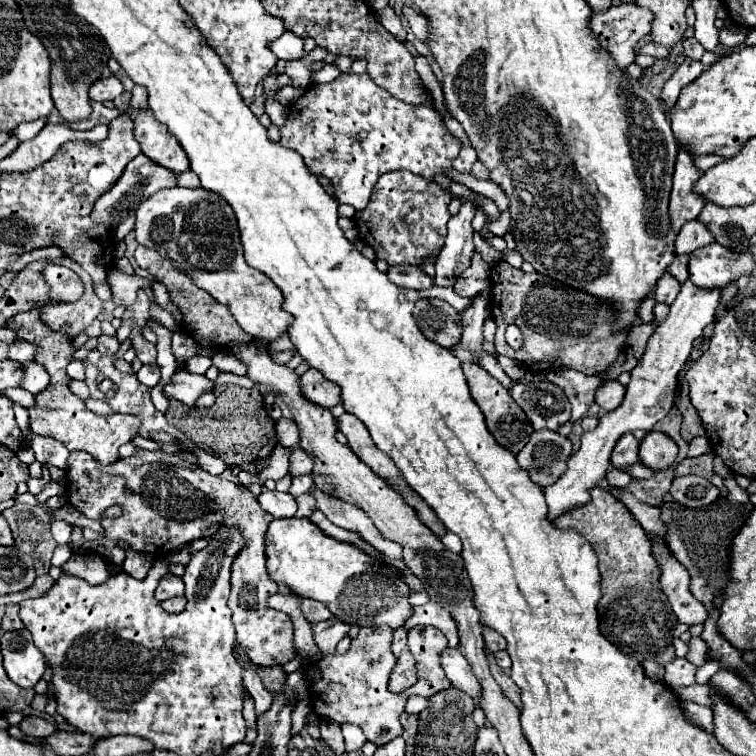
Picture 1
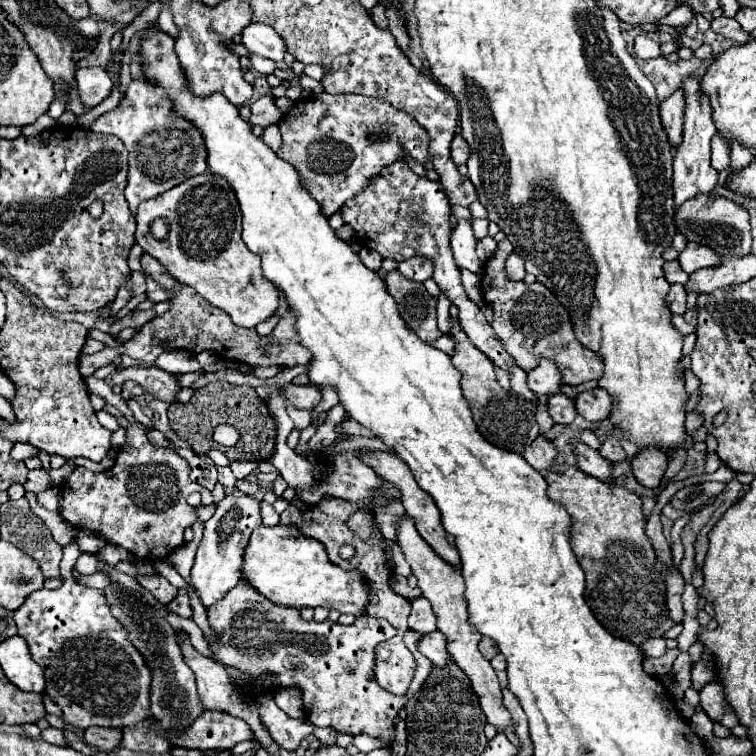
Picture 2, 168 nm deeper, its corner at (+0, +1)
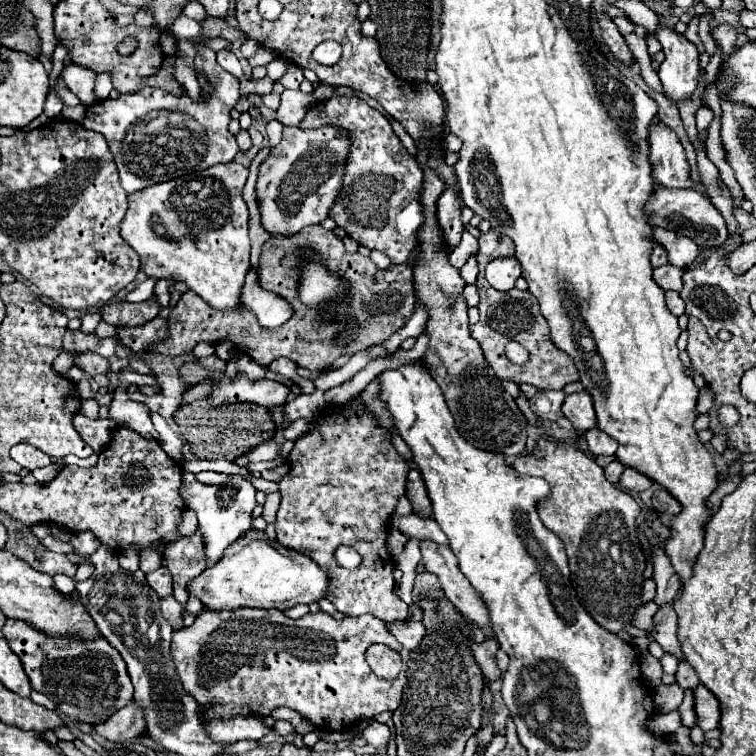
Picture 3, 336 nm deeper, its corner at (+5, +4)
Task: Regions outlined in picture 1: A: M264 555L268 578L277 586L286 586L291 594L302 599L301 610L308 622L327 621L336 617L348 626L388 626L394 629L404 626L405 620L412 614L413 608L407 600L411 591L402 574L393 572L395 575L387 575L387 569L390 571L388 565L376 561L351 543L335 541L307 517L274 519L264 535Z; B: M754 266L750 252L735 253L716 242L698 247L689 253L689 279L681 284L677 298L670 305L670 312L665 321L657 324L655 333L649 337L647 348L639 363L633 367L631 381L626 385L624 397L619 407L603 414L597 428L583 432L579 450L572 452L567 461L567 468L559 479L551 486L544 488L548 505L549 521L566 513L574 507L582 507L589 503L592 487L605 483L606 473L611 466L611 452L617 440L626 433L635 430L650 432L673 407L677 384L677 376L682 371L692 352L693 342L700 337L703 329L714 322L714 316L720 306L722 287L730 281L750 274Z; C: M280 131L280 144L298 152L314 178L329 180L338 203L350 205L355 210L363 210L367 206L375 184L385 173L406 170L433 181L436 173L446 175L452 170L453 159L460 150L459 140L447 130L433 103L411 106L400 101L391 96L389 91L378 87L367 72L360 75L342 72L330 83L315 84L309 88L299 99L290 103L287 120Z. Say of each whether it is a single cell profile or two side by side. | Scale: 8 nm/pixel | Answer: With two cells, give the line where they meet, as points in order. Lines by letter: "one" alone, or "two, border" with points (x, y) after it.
A: two, border (302, 600), (305, 597), (319, 600), (334, 616)
B: two, border (688, 279), (703, 288), (721, 288)
C: one

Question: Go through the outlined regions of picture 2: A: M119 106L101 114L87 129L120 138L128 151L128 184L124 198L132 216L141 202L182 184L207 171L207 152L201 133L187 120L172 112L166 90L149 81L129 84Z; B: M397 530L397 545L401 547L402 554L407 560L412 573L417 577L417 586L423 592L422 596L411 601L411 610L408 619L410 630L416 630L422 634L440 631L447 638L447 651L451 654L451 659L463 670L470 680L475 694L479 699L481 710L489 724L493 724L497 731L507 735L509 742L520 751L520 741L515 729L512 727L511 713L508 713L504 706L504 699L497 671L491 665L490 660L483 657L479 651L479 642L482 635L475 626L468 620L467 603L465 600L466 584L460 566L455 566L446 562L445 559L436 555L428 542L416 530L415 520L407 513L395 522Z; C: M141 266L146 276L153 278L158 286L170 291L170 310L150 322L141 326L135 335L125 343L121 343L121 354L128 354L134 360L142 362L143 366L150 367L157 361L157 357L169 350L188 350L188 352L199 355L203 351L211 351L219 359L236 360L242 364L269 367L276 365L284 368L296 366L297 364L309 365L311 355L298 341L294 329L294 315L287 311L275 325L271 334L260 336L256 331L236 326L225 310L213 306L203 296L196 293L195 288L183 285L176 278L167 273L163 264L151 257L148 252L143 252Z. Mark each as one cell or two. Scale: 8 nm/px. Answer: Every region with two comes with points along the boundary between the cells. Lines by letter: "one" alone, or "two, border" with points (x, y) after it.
A: one
B: two, border (422, 596), (431, 604), (431, 609), (435, 614), (435, 625), (438, 630)
C: one

